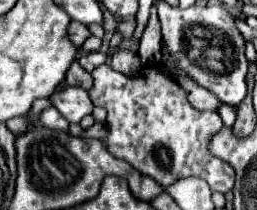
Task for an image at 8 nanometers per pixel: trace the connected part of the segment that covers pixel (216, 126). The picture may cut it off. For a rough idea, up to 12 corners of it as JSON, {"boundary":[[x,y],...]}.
{"boundary":[[162,66],[92,72],[108,150],[168,188],[230,192],[222,130]]}

